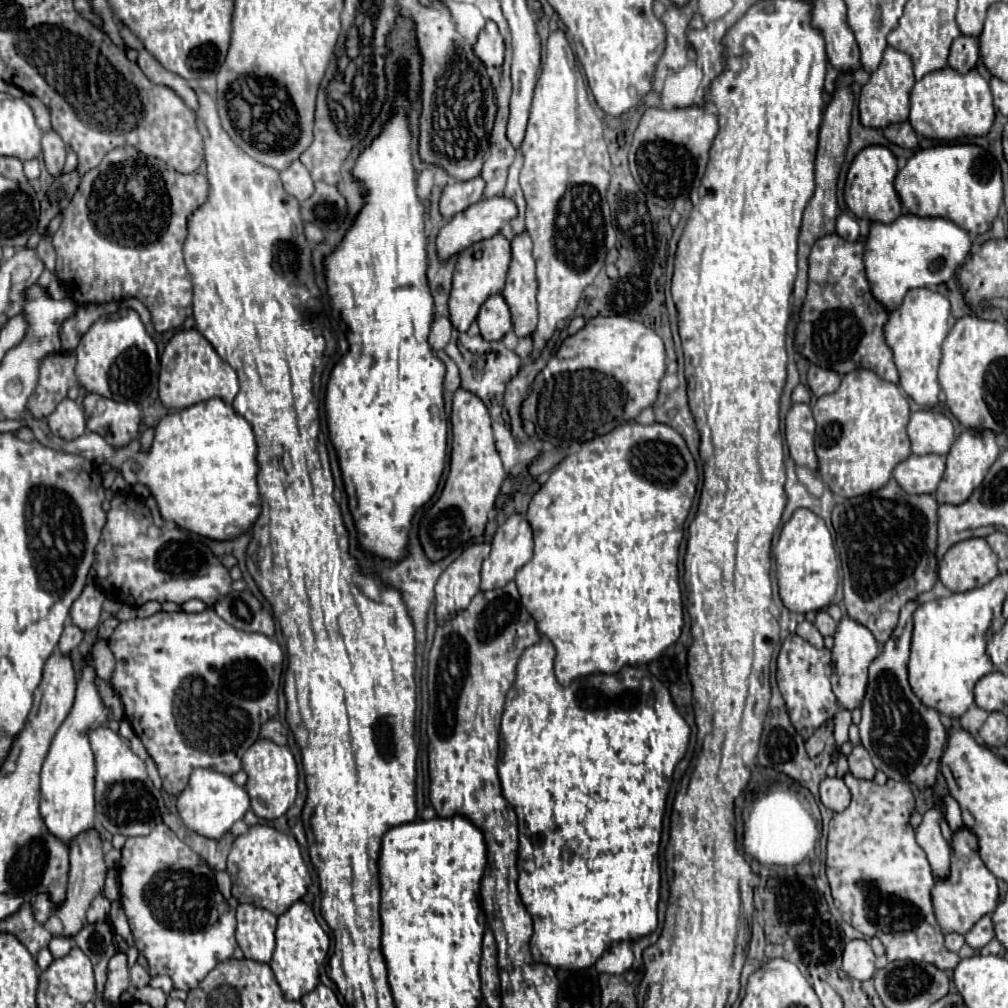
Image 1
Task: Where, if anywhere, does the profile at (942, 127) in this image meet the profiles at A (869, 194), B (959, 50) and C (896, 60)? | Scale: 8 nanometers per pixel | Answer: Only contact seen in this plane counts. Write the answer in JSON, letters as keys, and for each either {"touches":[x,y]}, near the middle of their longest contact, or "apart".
{"A":"apart","B":{"touches":[959,71]},"C":{"touches":[909,99]}}

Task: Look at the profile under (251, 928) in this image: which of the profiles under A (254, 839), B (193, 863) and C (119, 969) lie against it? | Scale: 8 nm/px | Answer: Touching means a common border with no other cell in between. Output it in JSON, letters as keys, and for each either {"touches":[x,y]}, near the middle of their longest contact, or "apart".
{"A":{"touches":[259,906]},"B":{"touches":[235,928]},"C":"apart"}

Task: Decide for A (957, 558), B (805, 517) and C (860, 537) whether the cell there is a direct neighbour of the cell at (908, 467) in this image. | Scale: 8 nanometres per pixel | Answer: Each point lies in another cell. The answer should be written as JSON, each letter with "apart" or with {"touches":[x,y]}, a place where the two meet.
{"A":"apart","B":"apart","C":{"touches":[908,492]}}

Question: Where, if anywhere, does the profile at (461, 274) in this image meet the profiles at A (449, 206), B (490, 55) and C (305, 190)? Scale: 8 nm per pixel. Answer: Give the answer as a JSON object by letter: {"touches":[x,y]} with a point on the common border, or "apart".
{"A":"apart","B":"apart","C":"apart"}

